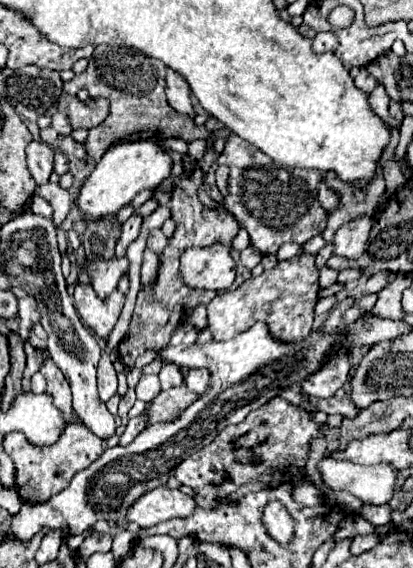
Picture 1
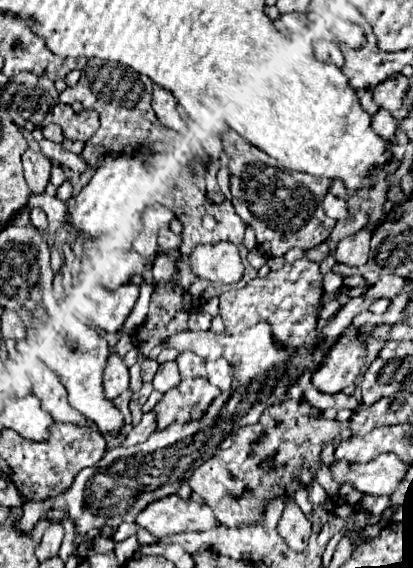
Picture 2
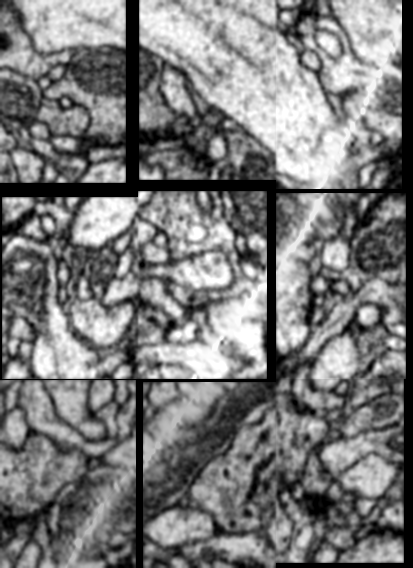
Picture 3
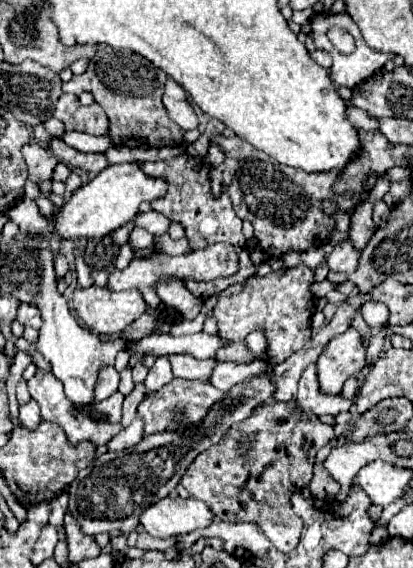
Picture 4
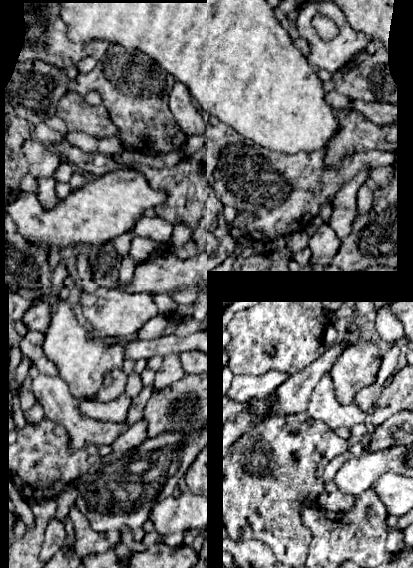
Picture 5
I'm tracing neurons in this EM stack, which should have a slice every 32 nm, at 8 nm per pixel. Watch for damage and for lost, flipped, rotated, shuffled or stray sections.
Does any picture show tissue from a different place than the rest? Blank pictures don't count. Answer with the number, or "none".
none

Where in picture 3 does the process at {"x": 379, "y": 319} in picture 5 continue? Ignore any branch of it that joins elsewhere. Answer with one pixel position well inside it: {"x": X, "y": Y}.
{"x": 369, "y": 314}

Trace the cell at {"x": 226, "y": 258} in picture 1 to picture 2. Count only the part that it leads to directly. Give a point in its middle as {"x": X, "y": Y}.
{"x": 223, "y": 264}

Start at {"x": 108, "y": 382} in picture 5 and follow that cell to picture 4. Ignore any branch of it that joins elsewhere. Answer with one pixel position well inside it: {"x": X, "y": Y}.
{"x": 108, "y": 382}

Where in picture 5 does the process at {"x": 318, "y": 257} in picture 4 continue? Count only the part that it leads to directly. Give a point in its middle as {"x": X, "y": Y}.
{"x": 296, "y": 241}

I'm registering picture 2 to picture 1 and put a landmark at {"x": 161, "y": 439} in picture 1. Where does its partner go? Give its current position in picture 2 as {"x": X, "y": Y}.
{"x": 178, "y": 437}

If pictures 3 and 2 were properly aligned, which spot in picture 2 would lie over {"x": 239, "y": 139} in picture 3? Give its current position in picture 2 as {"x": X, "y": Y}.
{"x": 235, "y": 142}

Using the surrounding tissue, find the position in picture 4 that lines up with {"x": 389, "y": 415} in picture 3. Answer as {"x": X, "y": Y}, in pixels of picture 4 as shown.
{"x": 392, "y": 421}

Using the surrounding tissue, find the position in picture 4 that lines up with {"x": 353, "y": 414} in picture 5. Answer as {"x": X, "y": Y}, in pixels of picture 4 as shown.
{"x": 341, "y": 400}

